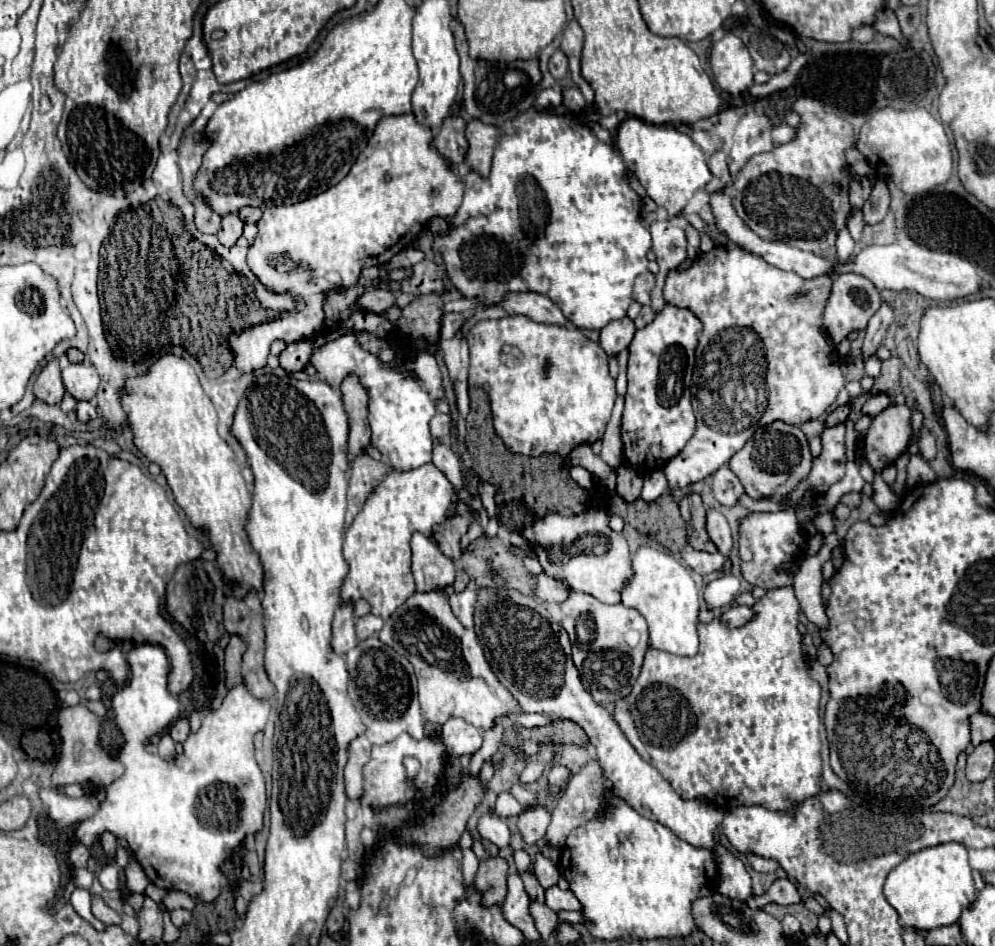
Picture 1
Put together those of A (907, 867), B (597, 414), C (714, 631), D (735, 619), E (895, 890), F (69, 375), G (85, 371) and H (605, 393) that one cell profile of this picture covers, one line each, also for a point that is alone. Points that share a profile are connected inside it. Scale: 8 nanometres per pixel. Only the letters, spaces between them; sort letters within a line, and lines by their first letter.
A E
B H
C
D
F G

